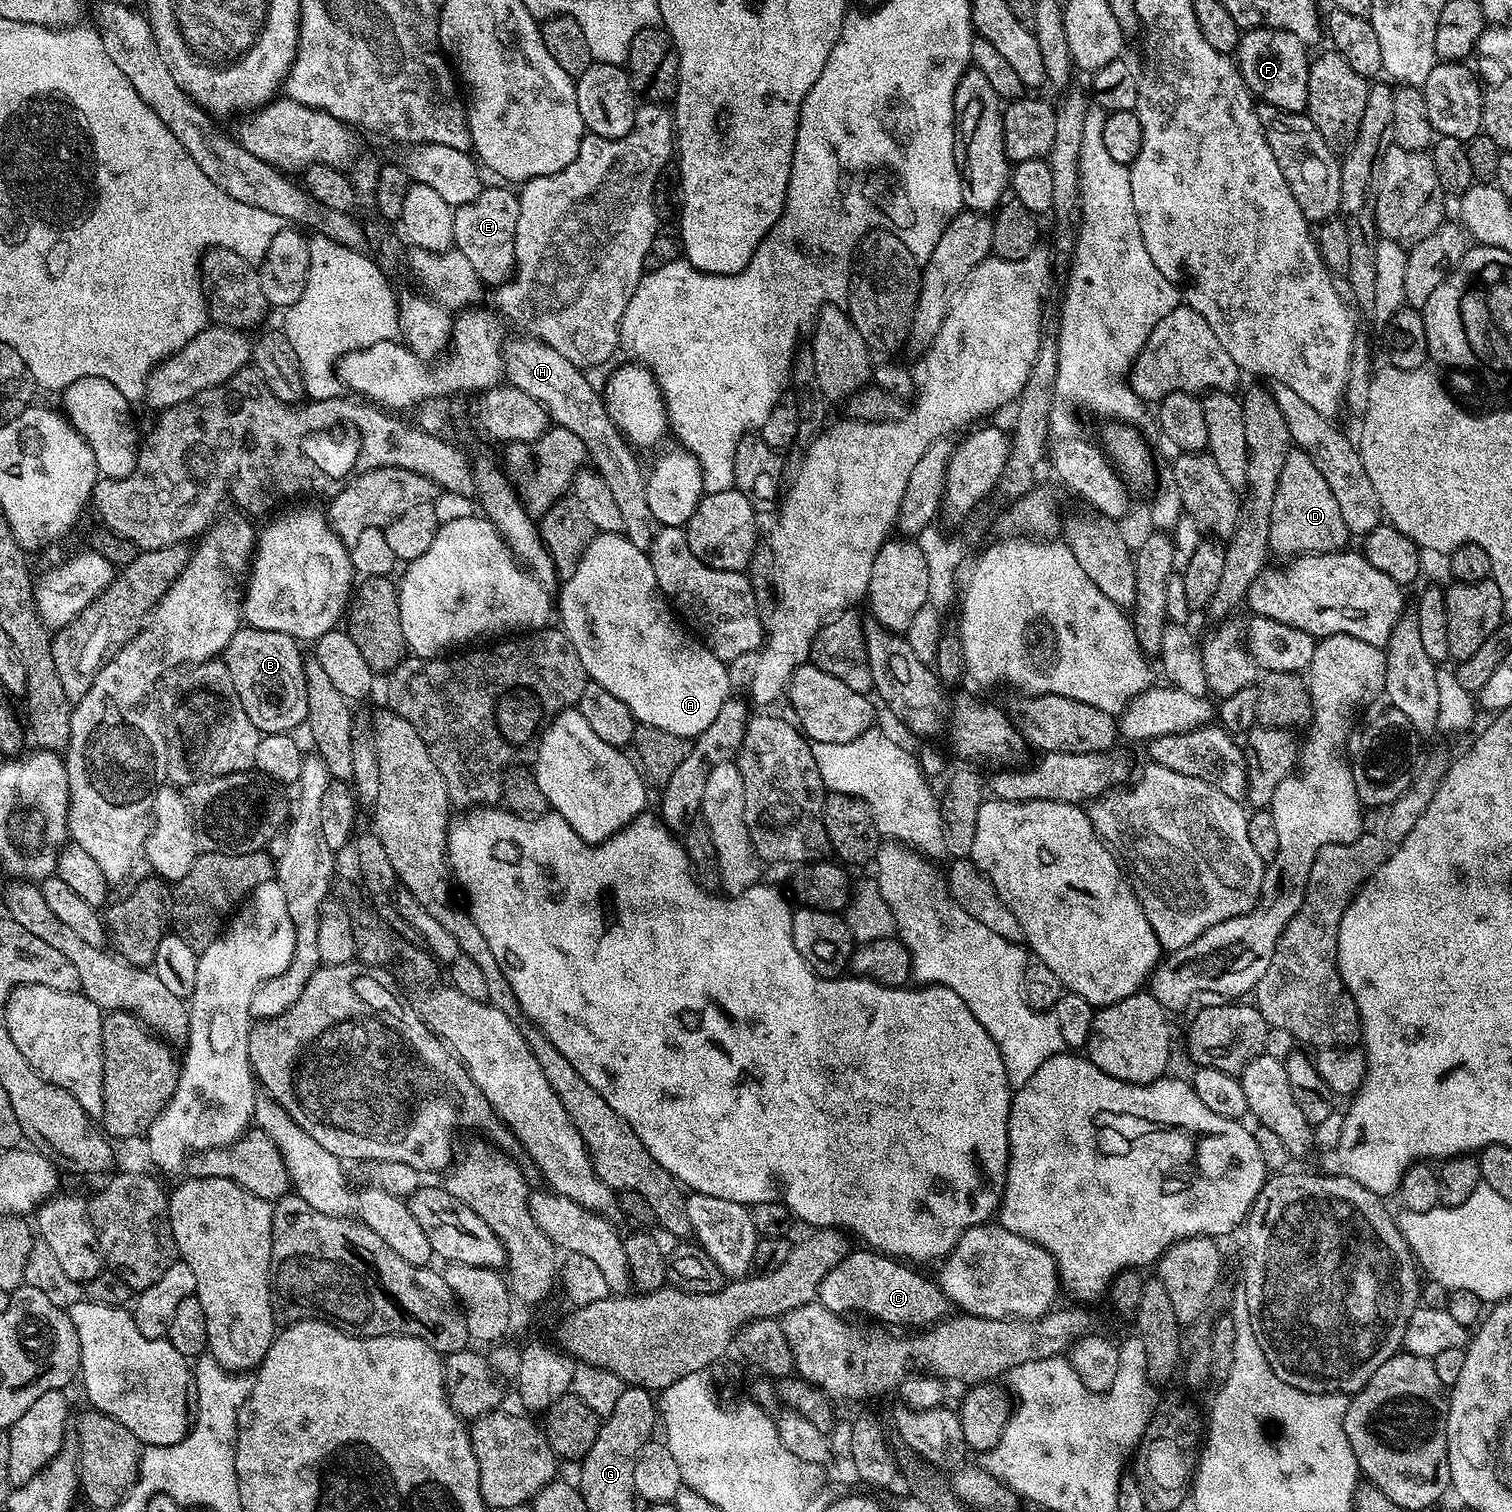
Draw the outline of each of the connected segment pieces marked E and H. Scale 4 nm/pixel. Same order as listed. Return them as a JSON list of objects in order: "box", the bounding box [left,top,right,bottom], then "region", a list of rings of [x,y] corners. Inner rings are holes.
[{"box":[452,186,520,286],"region":[[[500,186],[504,188],[485,187],[478,194],[478,198],[472,204],[463,204],[462,207],[455,209],[452,213],[454,218],[454,238],[452,243],[455,251],[461,252],[462,255],[474,266],[474,274],[485,285],[499,286],[513,275],[516,267],[516,255],[514,254],[514,234],[518,226],[520,217],[520,197],[515,191],[511,192],[511,187]]]},{"box":[502,339,658,550],"region":[[[523,339],[512,340],[508,345],[503,345],[502,372],[507,383],[537,400],[548,412],[549,421],[555,427],[570,430],[570,434],[578,434],[578,438],[582,438],[582,442],[588,447],[591,467],[606,482],[622,513],[623,534],[634,546],[645,550],[651,548],[658,525],[650,510],[650,502],[646,502],[646,474],[644,470],[640,470],[640,464],[632,454],[633,447],[610,418],[603,395],[584,377],[587,375],[574,362],[562,358],[558,350],[541,340]]]}]

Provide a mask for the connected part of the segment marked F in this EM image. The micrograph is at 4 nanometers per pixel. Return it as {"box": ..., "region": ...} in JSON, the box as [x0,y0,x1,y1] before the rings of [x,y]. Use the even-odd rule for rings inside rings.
{"box":[1234,27,1309,113],"region":[[[1262,27],[1249,28],[1241,35],[1234,53],[1244,84],[1257,101],[1283,112],[1303,113],[1308,106],[1309,49],[1287,30]]]}

